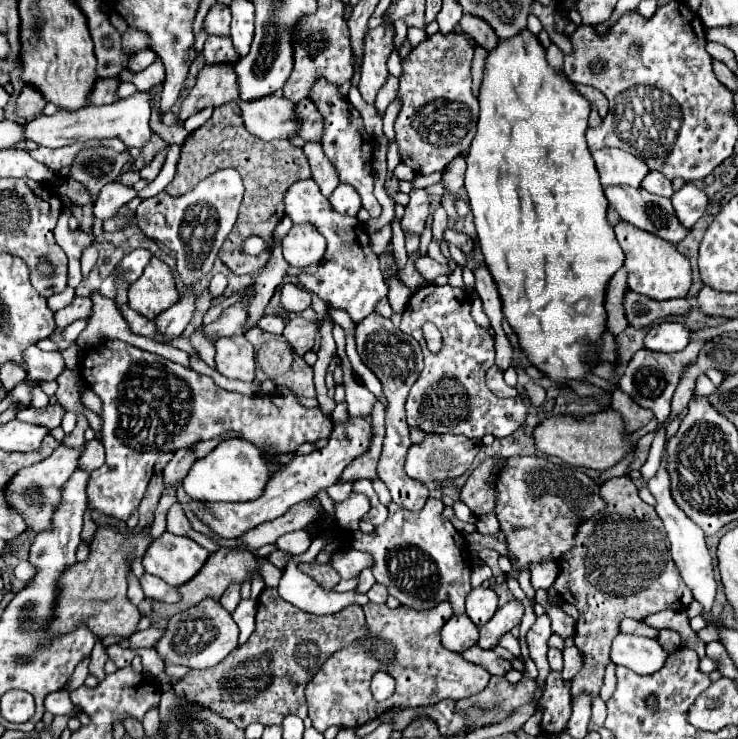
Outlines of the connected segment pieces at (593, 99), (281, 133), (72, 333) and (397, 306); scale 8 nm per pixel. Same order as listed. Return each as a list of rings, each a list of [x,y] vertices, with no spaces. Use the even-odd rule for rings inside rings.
[[[577,84],[577,90],[579,90],[583,96],[587,96],[587,100],[599,110],[599,116],[601,116],[601,118],[607,114],[607,98],[605,98],[599,90],[595,90],[595,88],[591,88],[591,86],[581,86],[581,84]]]
[[[271,94],[269,98],[259,98],[255,102],[239,100],[239,110],[243,126],[261,140],[291,138],[297,134],[295,104]]]
[[[83,318],[83,320],[75,320],[73,324],[69,324],[67,328],[63,328],[63,338],[67,340],[67,342],[75,342],[77,340],[77,336],[85,330],[85,326],[87,326],[87,322],[89,322],[89,318]]]
[[[389,274],[389,304],[393,312],[403,312],[409,296],[411,290],[397,278],[397,274]]]

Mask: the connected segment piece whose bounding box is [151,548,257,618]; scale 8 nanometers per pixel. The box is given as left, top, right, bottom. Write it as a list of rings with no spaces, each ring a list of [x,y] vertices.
[[[217,550],[211,554],[211,558],[207,560],[207,566],[203,566],[203,570],[199,570],[199,574],[195,574],[195,578],[191,578],[191,582],[185,582],[183,586],[179,586],[179,594],[181,594],[181,600],[171,606],[171,604],[165,604],[165,602],[151,602],[151,612],[153,616],[159,616],[159,618],[171,618],[173,614],[177,612],[183,612],[183,610],[189,610],[191,606],[195,606],[199,600],[211,596],[215,600],[221,598],[221,594],[225,592],[225,588],[231,584],[231,582],[243,582],[243,580],[249,580],[247,572],[249,570],[257,570],[255,566],[255,558],[251,552],[233,552],[233,550]]]

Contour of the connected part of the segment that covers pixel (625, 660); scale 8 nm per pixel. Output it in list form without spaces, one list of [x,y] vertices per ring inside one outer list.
[[[617,634],[611,646],[611,660],[613,664],[627,666],[637,674],[653,674],[663,668],[667,652],[653,638]]]

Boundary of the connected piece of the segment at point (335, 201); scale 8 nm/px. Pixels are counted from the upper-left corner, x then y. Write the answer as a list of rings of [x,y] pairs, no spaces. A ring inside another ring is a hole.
[[[339,184],[333,190],[333,194],[329,196],[329,202],[331,202],[331,208],[335,212],[347,214],[347,216],[355,216],[357,210],[361,208],[361,198],[355,192],[355,188],[349,186],[349,184]]]

